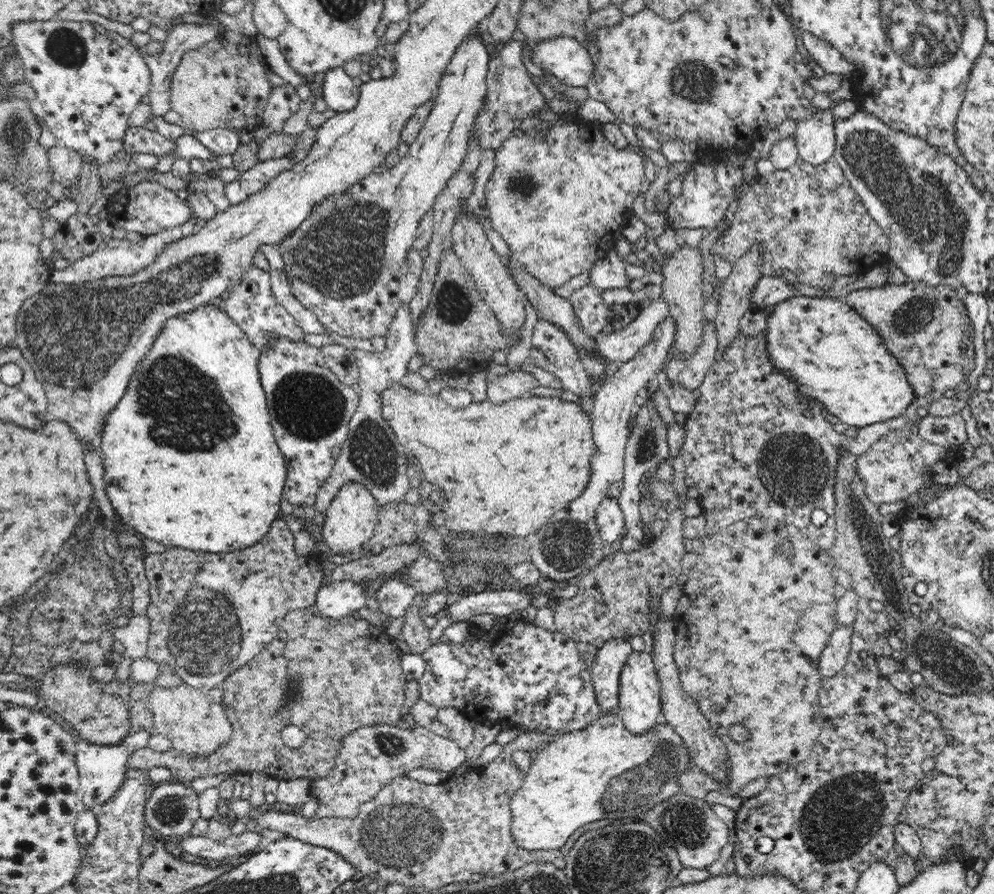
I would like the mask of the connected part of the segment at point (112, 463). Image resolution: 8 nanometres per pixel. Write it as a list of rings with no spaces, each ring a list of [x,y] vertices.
[[[211,303],[198,307],[191,313],[181,314],[168,319],[161,333],[156,337],[150,352],[139,362],[138,370],[134,372],[127,391],[120,402],[110,411],[106,418],[105,428],[101,434],[98,445],[103,454],[103,465],[106,468],[104,480],[108,498],[122,516],[122,524],[130,524],[132,532],[138,532],[142,537],[154,538],[169,547],[188,549],[192,551],[204,551],[214,554],[222,552],[234,552],[258,544],[265,534],[268,534],[272,523],[279,518],[280,502],[282,502],[284,485],[288,467],[286,458],[275,441],[271,425],[270,411],[264,387],[261,383],[258,361],[260,349],[256,348],[246,336],[246,333],[226,314]]]

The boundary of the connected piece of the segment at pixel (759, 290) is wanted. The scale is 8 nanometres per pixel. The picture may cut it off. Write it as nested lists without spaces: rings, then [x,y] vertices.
[[[762,276],[750,294],[750,308],[766,309],[794,296],[793,279],[788,276]]]

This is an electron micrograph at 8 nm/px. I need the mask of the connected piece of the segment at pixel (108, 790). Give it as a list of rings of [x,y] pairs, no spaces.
[[[140,729],[132,735],[127,735],[120,744],[94,744],[86,740],[78,740],[76,760],[79,772],[79,788],[82,789],[84,807],[97,811],[106,801],[110,800],[120,785],[124,782],[129,771],[129,758],[139,748],[148,746],[150,732]]]

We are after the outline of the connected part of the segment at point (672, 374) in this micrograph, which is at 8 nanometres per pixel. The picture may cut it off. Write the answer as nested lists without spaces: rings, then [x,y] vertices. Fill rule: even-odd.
[[[706,323],[698,350],[689,359],[675,357],[668,361],[668,368],[663,372],[670,385],[682,385],[689,391],[696,390],[703,383],[708,370],[714,366],[717,348],[714,323]]]

